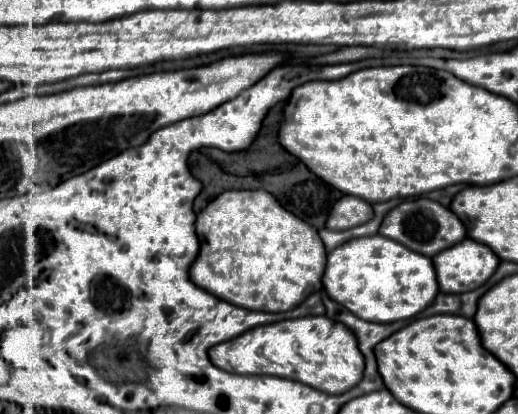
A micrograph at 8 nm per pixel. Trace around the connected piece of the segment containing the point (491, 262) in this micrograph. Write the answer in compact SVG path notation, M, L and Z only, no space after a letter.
M466 238L432 258L442 292L462 294L482 286L500 266L500 258L476 240Z

